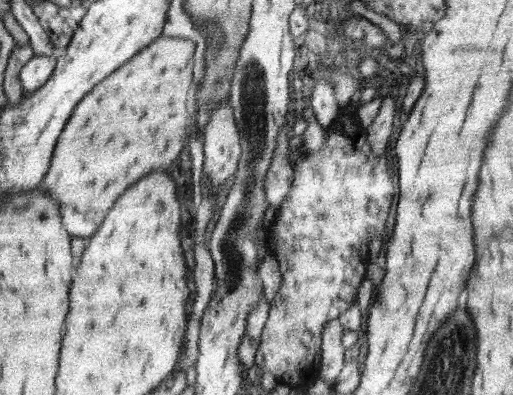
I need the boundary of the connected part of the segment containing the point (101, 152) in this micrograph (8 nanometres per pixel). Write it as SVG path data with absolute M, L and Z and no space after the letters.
M160 35L98 82L77 103L58 136L49 170L39 186L58 205L58 213L70 235L84 241L92 237L124 191L150 171L170 165L180 155L188 125L188 91L194 81L194 51L196 42L191 39Z

